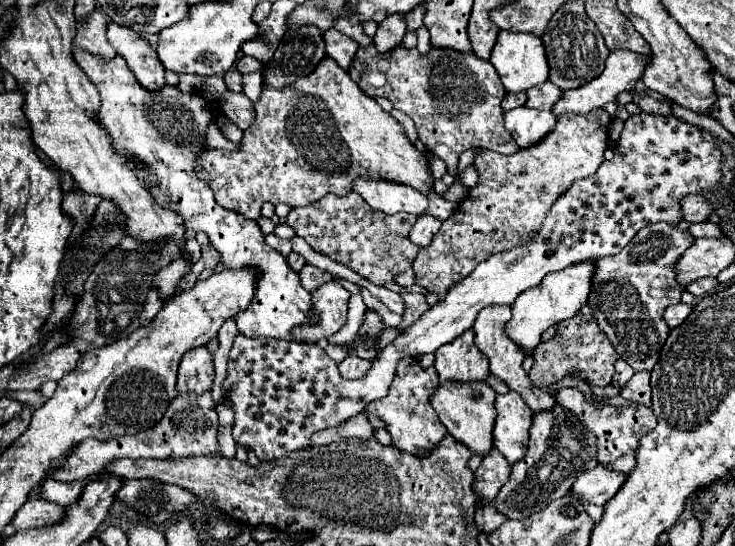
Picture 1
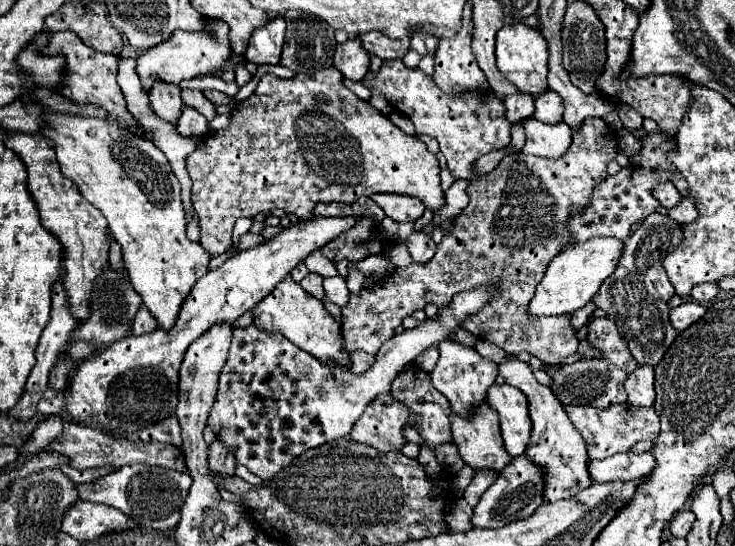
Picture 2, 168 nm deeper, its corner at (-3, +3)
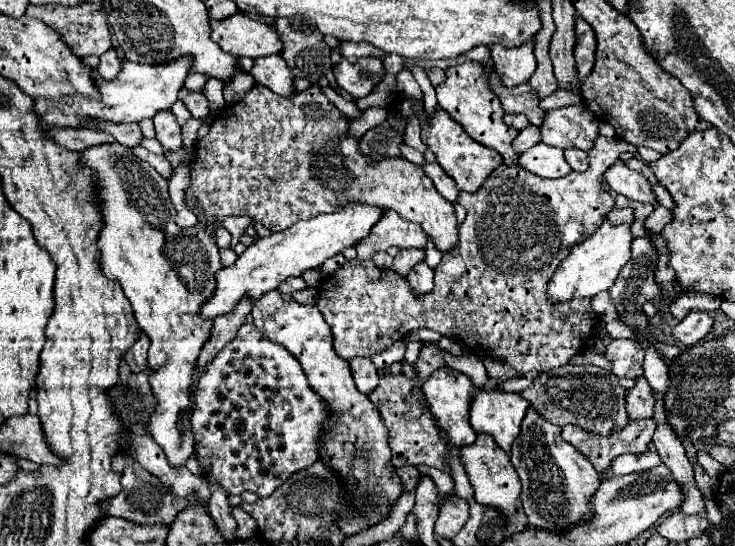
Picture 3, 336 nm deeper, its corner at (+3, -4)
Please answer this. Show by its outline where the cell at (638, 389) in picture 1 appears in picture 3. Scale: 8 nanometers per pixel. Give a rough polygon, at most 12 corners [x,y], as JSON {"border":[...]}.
{"border":[[646,378],[626,394],[630,420],[654,416],[652,388]]}

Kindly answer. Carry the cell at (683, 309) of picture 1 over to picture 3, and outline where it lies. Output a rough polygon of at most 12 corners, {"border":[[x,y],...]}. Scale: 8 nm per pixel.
{"border":[[692,310],[672,330],[674,340],[694,346],[712,332],[710,312]]}

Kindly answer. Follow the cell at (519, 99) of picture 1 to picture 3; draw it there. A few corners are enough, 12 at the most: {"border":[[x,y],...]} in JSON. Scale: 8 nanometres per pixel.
{"border":[[506,114],[504,122],[516,130],[528,126],[524,114]]}

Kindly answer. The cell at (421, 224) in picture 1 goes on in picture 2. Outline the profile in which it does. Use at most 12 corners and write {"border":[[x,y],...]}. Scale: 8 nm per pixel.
{"border":[[424,231],[406,239],[412,259],[430,261],[436,243]]}

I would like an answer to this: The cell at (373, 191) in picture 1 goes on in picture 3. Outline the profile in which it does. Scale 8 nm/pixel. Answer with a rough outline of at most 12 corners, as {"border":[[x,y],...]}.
{"border":[[386,210],[358,242],[358,260],[396,246],[424,250],[428,236],[416,222]]}

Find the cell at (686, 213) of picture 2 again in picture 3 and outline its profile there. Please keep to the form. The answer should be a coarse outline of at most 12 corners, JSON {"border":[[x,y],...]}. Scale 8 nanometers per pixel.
{"border":[[654,184],[652,190],[660,206],[674,210],[674,200],[670,192],[660,184]]}

